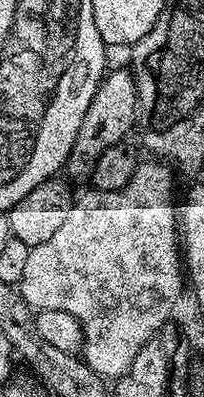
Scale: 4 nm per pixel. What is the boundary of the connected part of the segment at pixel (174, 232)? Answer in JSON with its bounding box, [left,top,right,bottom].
[19,162,183,381]

